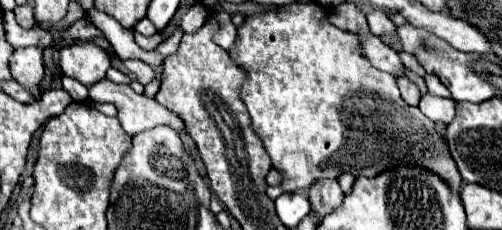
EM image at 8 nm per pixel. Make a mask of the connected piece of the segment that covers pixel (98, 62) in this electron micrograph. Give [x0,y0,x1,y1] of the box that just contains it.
[59,41,111,85]

